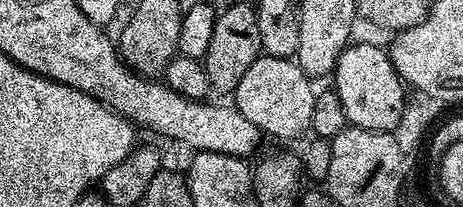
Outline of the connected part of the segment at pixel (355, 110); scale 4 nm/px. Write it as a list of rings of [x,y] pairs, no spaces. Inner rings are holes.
[[[348,44],[339,56],[333,72],[333,88],[345,107],[348,122],[356,129],[394,131],[398,127],[408,98],[397,70],[391,65],[391,55],[381,46]]]

